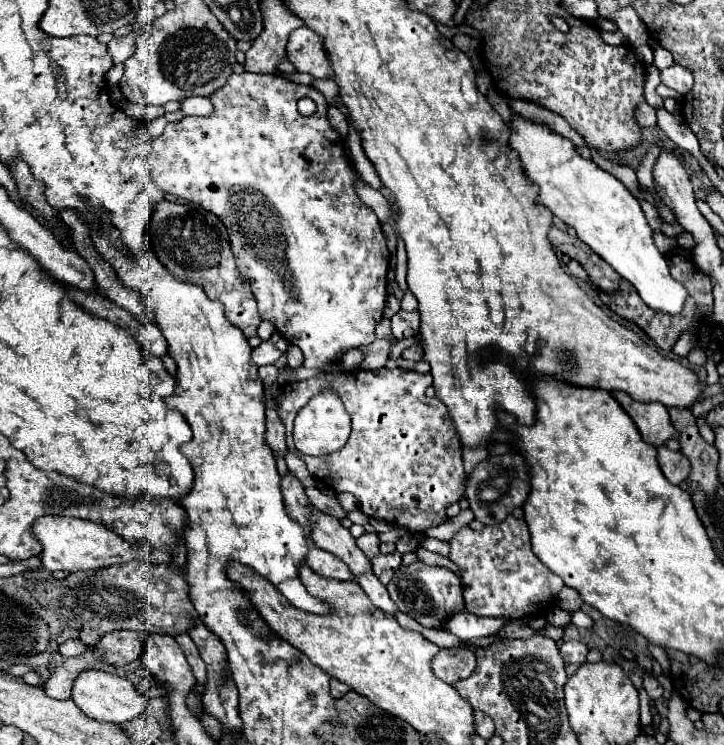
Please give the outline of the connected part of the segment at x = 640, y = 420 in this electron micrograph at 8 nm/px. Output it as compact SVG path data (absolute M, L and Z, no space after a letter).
M612 392L620 406L638 426L642 440L652 446L662 446L668 440L678 440L678 430L670 422L670 414L664 404L658 402L636 402L626 392Z

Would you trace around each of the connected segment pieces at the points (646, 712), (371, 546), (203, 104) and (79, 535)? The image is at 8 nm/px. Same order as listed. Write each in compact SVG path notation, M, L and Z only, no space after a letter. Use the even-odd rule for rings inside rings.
M638 689L640 699L640 724L644 728L652 724L652 713L650 711L650 699L645 689Z
M362 534L360 538L356 538L356 544L358 544L358 548L360 548L370 560L380 554L380 550L378 550L378 536L376 536L376 534Z
M188 98L182 100L180 104L182 104L180 112L186 116L208 116L214 110L210 98Z
M42 516L38 524L34 524L34 534L42 540L42 566L50 572L66 570L66 572L78 572L78 570L96 570L96 568L108 568L112 564L124 564L136 558L146 558L150 552L148 544L142 544L136 548L134 544L122 540L106 528L104 524L94 524L90 520L78 520L78 518L60 518L60 516Z

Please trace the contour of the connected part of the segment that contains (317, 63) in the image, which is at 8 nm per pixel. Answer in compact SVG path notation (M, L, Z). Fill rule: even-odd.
M296 28L286 44L286 58L298 72L308 72L314 78L332 78L330 60L322 48L322 40L314 30Z

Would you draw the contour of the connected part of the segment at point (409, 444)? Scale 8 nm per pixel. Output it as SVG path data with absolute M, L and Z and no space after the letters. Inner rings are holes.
M352 370L338 374L322 374L304 382L282 384L276 396L278 418L286 426L288 450L298 452L292 444L292 426L300 408L316 394L332 388L344 402L352 418L352 434L346 446L326 456L300 456L308 472L320 478L334 492L350 492L356 496L366 516L386 520L422 534L446 520L446 508L464 498L462 446L448 408L438 398L428 398L424 390L432 384L430 374L408 370Z

